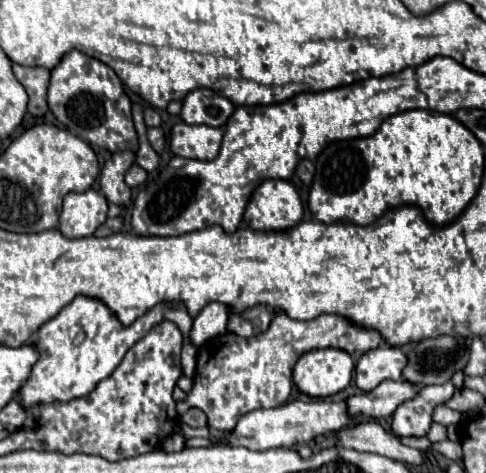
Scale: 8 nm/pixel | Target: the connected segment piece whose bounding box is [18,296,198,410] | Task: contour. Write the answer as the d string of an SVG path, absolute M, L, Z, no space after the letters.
M76 296L66 308L60 310L58 316L48 320L36 332L34 346L36 346L40 358L32 366L30 378L18 390L18 394L22 398L20 404L26 410L32 410L40 404L70 402L74 398L88 396L100 380L108 378L116 370L116 366L120 366L120 362L122 362L124 354L130 350L130 346L134 346L152 326L160 324L162 320L174 322L182 330L184 338L181 350L182 372L184 376L192 378L194 368L196 368L198 348L188 342L188 332L190 332L192 324L190 324L190 316L184 310L184 306L172 306L172 304L154 306L144 316L140 316L134 324L124 328L100 300Z

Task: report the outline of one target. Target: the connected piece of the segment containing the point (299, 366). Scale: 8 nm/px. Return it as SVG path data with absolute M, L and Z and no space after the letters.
M310 350L296 362L292 380L302 394L326 398L338 394L350 384L352 370L354 360L344 350Z

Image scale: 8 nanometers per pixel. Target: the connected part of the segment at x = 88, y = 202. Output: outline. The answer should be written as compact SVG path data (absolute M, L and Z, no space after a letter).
M86 190L82 194L70 192L64 198L64 208L60 214L60 232L66 238L92 236L98 226L106 222L108 202L96 190Z

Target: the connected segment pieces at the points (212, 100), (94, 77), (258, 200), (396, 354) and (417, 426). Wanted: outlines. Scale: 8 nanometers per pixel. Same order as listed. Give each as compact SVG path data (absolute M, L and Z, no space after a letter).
M196 88L184 98L184 108L180 116L188 124L206 124L212 128L222 128L226 126L234 110L236 106L228 98L218 96L214 90L208 88Z
M78 50L64 54L50 76L48 106L60 124L64 124L68 130L72 130L72 134L84 138L92 146L106 148L110 152L138 150L130 98L126 96L116 72L96 58L88 60L88 56Z
M264 180L246 206L244 222L254 230L290 230L302 214L302 200L290 182Z
M374 348L360 356L354 382L362 392L368 392L388 378L400 380L404 362L408 362L408 358L400 348Z
M444 382L440 386L424 386L414 400L408 400L398 406L392 418L392 434L400 438L408 436L426 436L432 424L432 410L434 406L446 402L456 392L452 382Z

